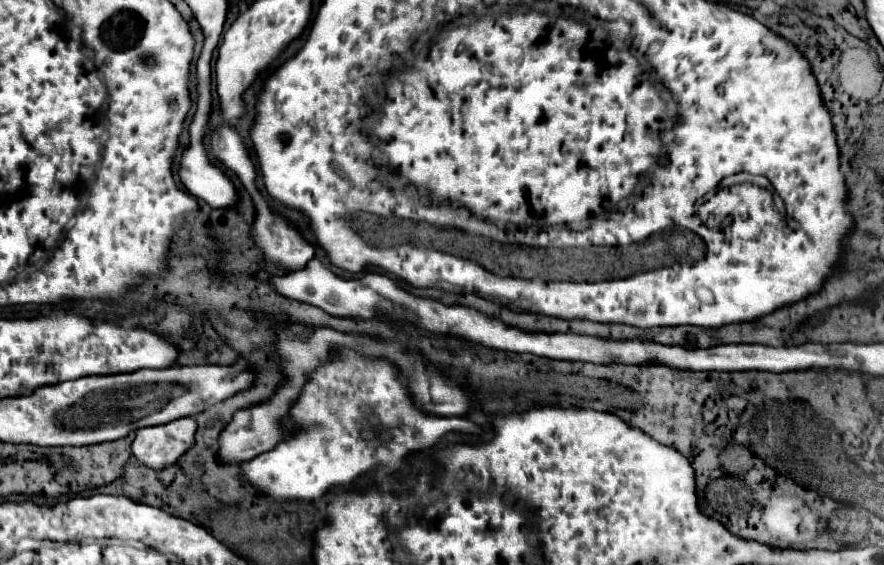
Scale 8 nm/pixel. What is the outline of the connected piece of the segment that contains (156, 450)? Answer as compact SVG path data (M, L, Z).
M182 417L166 425L144 427L136 431L132 443L132 455L146 467L160 471L170 463L176 463L184 455L196 435L196 421L192 417Z

